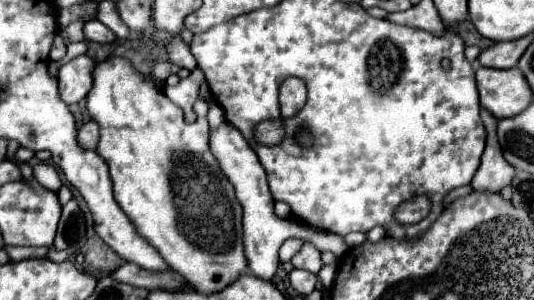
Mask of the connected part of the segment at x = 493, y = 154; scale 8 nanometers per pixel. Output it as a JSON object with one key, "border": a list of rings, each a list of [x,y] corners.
{"border":[[[481,109],[481,119],[487,129],[487,145],[481,157],[481,165],[471,181],[471,187],[477,191],[501,191],[501,187],[511,183],[515,167],[505,161],[503,149],[497,141],[499,119],[495,119],[487,109]]]}

